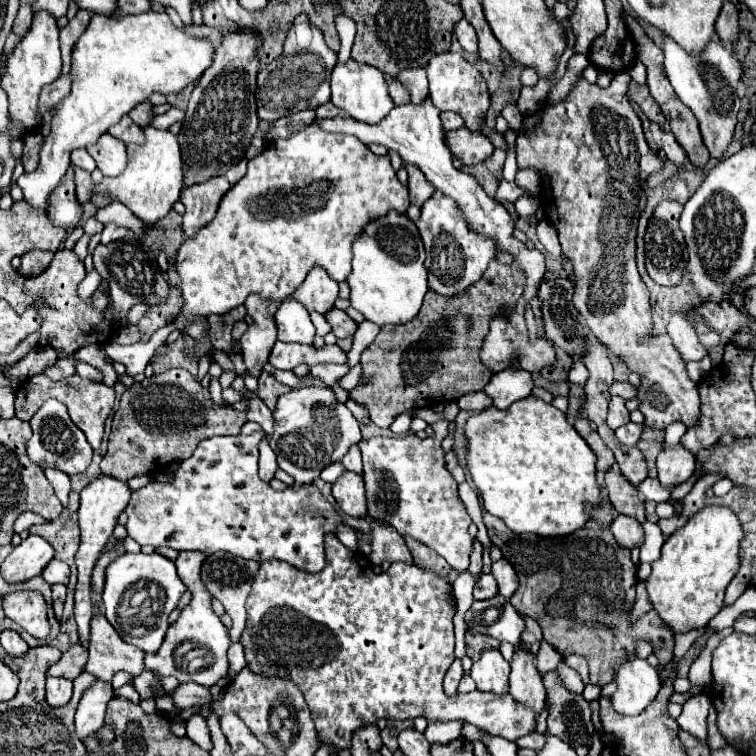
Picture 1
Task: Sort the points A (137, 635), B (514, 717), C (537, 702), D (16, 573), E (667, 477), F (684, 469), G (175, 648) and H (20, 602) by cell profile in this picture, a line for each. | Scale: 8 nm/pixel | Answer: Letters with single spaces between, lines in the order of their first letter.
A
B
C
D
E F
G
H

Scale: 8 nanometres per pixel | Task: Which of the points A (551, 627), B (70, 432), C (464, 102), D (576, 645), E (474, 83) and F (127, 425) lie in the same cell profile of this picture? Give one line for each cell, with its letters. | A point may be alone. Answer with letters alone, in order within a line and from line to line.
A D
B
C E
F

